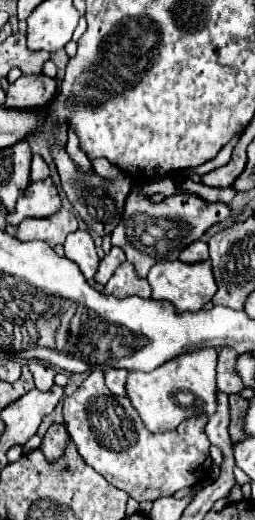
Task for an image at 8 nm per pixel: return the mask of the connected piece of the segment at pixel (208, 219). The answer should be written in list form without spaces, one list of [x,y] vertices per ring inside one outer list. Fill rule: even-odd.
[[[130,191],[126,197],[122,221],[112,231],[112,245],[126,253],[126,259],[134,265],[138,277],[146,277],[154,263],[176,261],[184,247],[200,239],[210,225],[224,221],[226,217],[230,217],[230,209],[224,203],[208,203],[196,195],[178,193],[166,197],[160,203],[154,203],[148,197]]]

